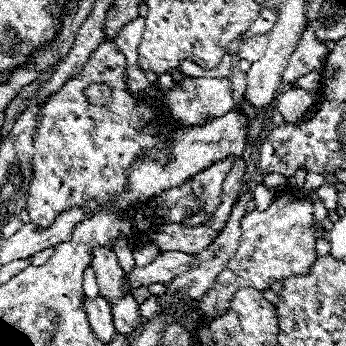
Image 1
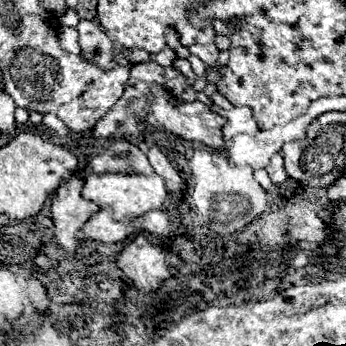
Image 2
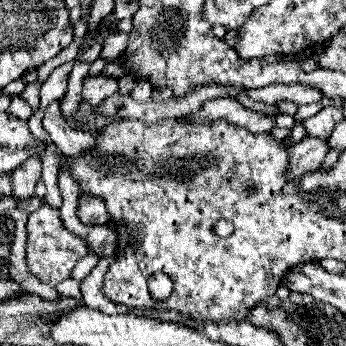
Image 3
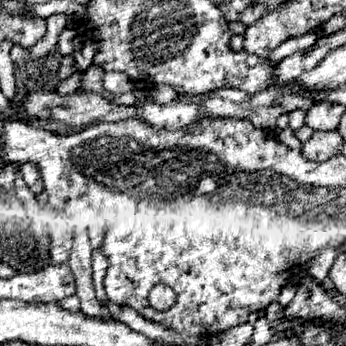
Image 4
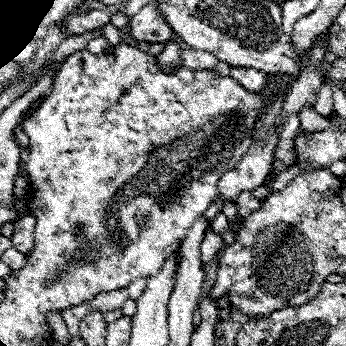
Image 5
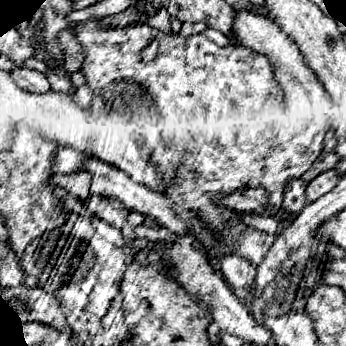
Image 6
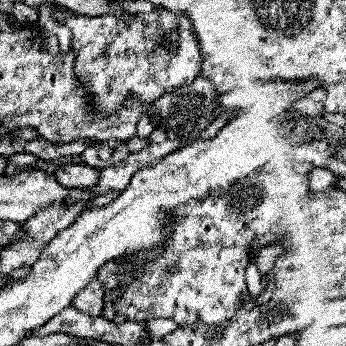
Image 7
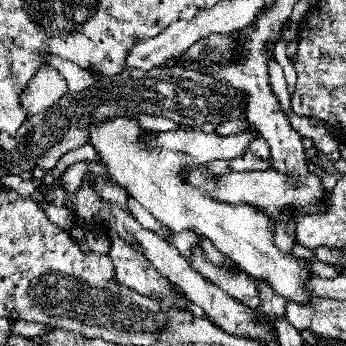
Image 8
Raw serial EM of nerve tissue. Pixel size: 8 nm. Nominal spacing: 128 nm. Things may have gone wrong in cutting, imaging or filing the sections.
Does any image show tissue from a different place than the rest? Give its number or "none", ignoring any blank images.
2

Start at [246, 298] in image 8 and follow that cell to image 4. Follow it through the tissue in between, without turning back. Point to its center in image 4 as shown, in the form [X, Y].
[48, 285]

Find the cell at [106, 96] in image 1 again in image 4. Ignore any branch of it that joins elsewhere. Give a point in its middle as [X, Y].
[161, 297]

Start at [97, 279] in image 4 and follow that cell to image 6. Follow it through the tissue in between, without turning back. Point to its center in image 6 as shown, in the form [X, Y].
[305, 95]

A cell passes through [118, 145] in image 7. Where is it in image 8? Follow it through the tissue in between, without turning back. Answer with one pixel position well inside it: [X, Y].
[258, 146]

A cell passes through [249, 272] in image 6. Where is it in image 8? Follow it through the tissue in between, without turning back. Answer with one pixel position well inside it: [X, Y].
[248, 163]

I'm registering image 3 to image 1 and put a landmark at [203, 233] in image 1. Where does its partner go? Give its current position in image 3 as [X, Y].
[196, 120]

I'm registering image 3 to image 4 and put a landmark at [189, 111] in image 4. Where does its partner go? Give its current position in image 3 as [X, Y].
[196, 112]

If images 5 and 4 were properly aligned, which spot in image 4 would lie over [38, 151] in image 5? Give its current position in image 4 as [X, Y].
[243, 292]

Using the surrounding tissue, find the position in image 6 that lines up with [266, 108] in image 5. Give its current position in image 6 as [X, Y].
[219, 288]

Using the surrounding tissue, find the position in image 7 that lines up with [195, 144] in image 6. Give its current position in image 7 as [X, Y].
[192, 217]

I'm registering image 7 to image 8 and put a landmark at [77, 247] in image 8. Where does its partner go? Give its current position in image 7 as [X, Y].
[268, 260]

